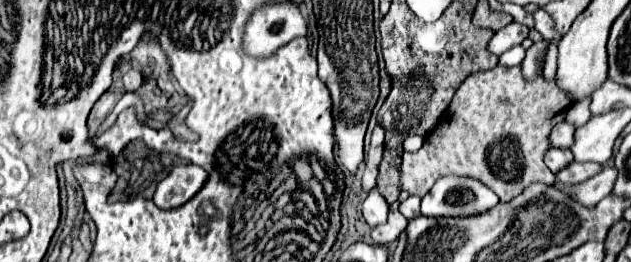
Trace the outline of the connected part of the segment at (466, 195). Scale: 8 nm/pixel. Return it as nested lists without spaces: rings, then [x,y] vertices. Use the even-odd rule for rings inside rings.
[[[443,177],[421,201],[425,217],[471,217],[493,209],[497,195],[469,177]]]

